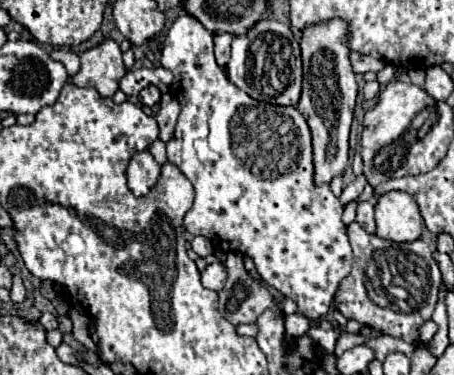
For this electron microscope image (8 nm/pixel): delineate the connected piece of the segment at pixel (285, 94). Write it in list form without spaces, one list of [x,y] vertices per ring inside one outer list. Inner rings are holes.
[[[260,20],[246,36],[232,42],[232,58],[226,66],[228,78],[258,102],[278,106],[298,106],[302,92],[302,60],[300,44],[288,24],[278,20]]]

